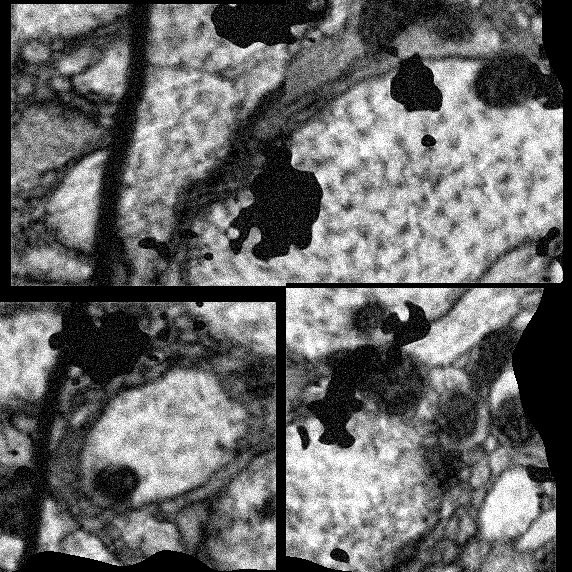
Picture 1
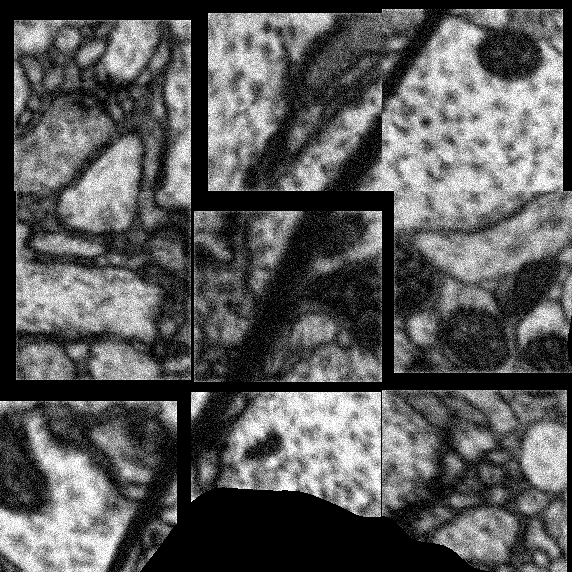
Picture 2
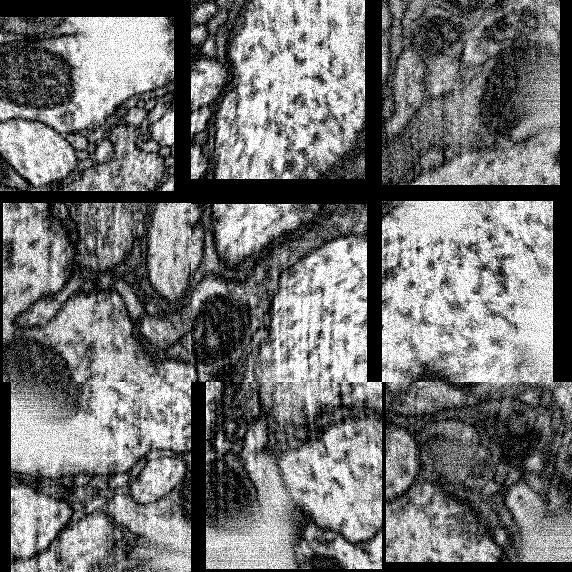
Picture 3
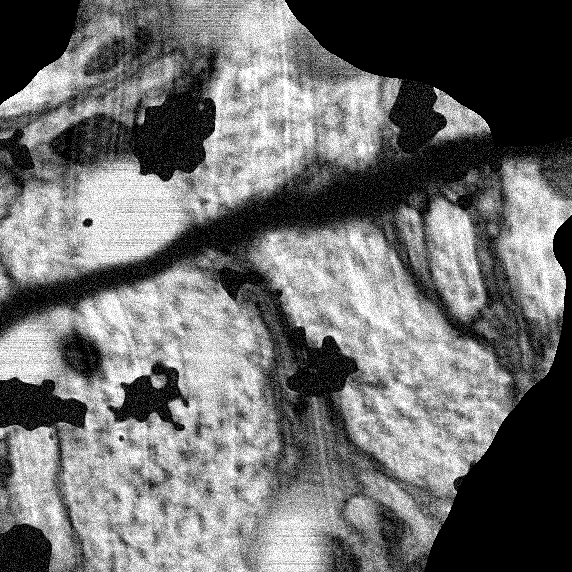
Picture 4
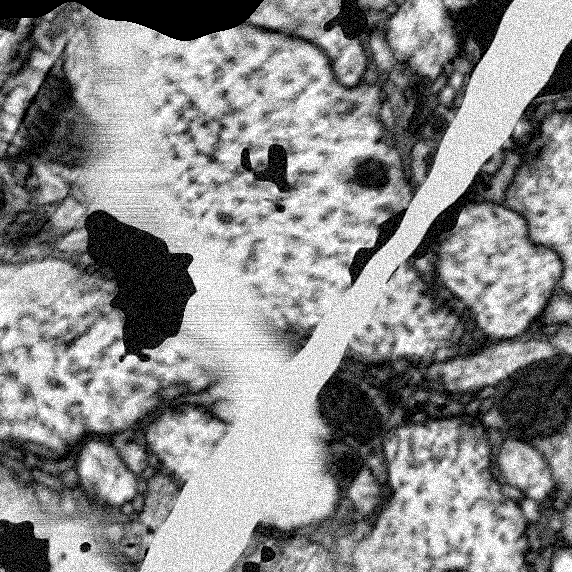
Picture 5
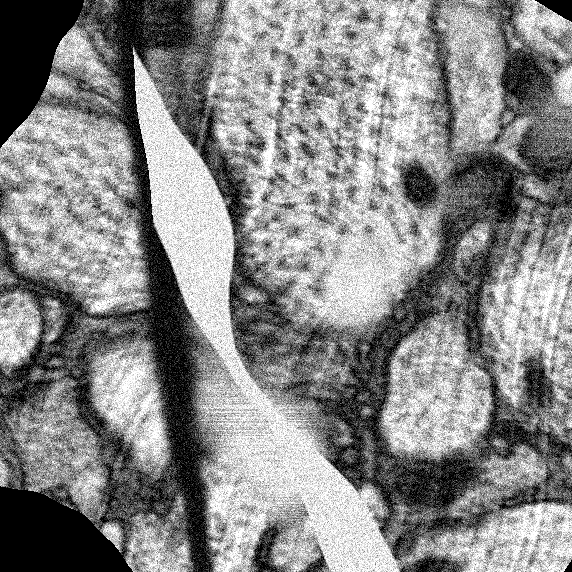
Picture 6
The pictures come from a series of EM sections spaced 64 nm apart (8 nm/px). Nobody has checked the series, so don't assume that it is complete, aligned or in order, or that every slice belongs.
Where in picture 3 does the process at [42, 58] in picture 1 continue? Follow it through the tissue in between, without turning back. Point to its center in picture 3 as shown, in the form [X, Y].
[136, 116]

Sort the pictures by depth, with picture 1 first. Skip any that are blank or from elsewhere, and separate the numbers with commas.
1, 2, 6, 4, 3, 5

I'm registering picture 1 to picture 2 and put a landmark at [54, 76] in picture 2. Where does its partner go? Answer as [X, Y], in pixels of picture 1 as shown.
[25, 84]

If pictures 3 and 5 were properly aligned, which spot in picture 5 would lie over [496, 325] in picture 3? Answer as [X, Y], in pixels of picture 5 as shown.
[286, 135]

